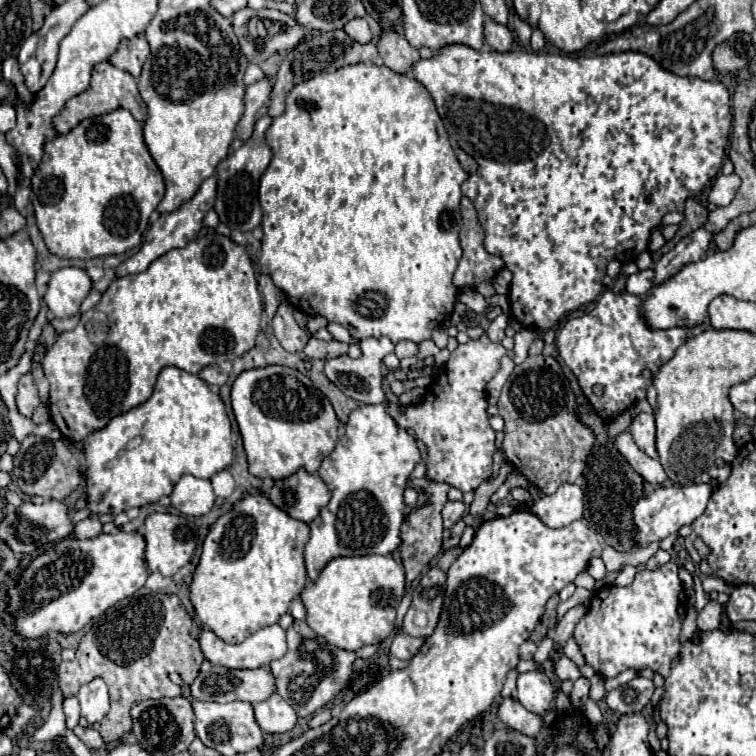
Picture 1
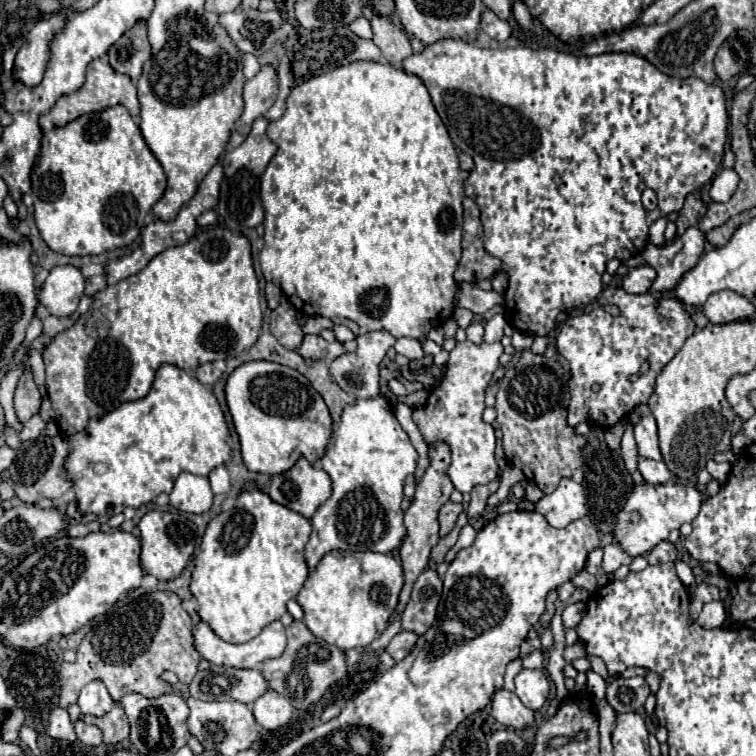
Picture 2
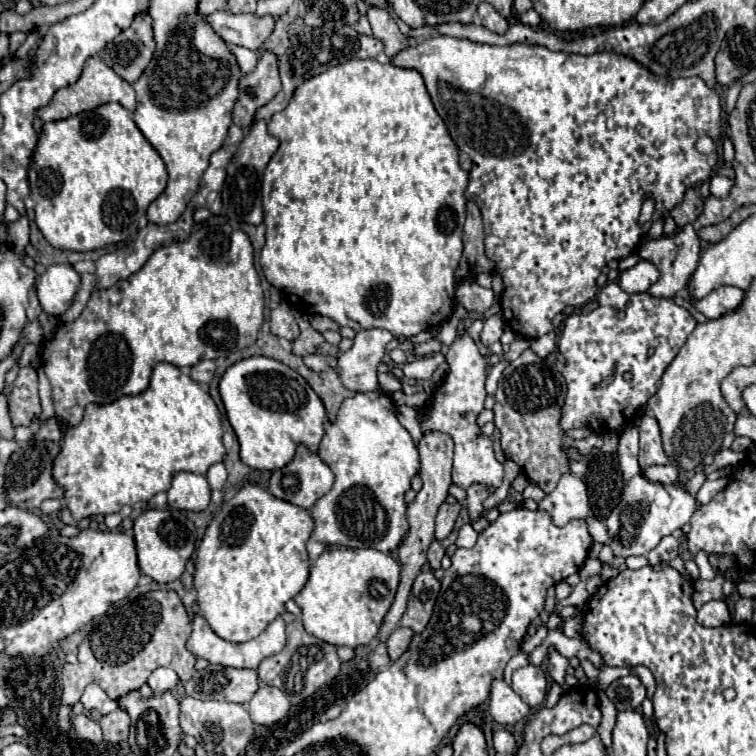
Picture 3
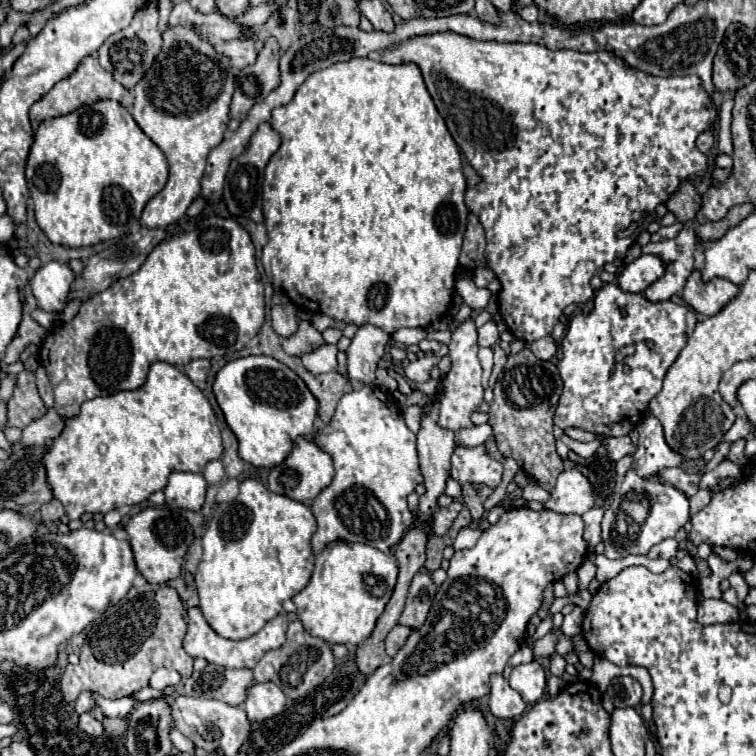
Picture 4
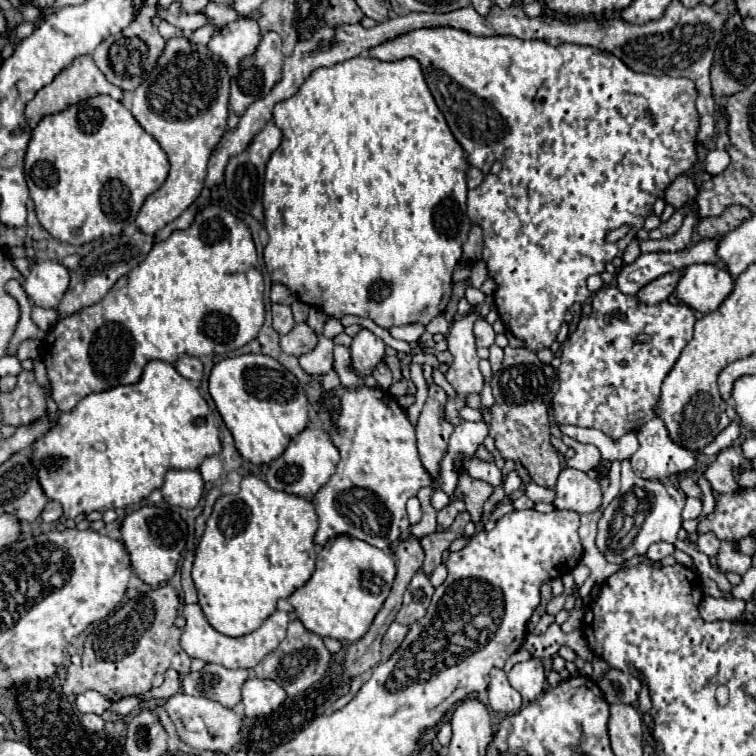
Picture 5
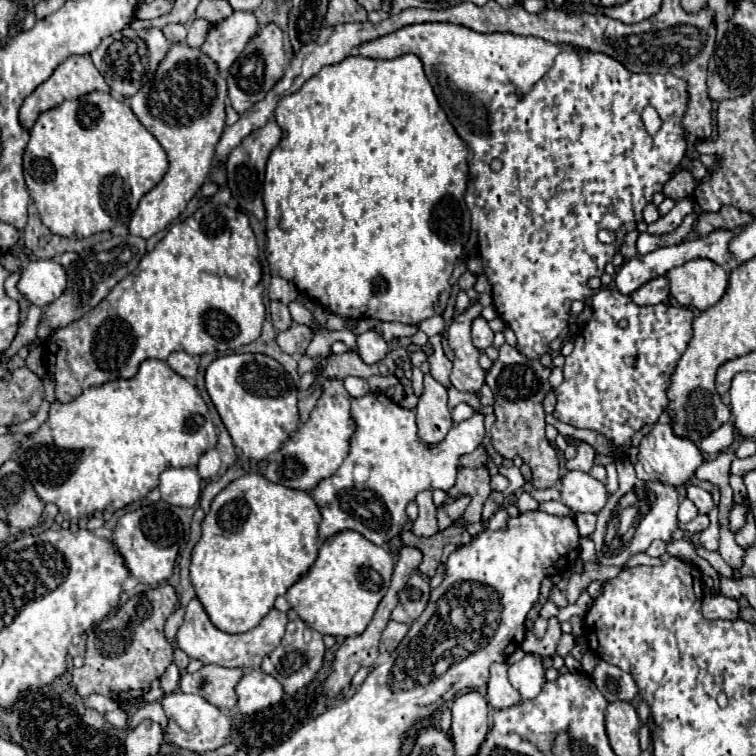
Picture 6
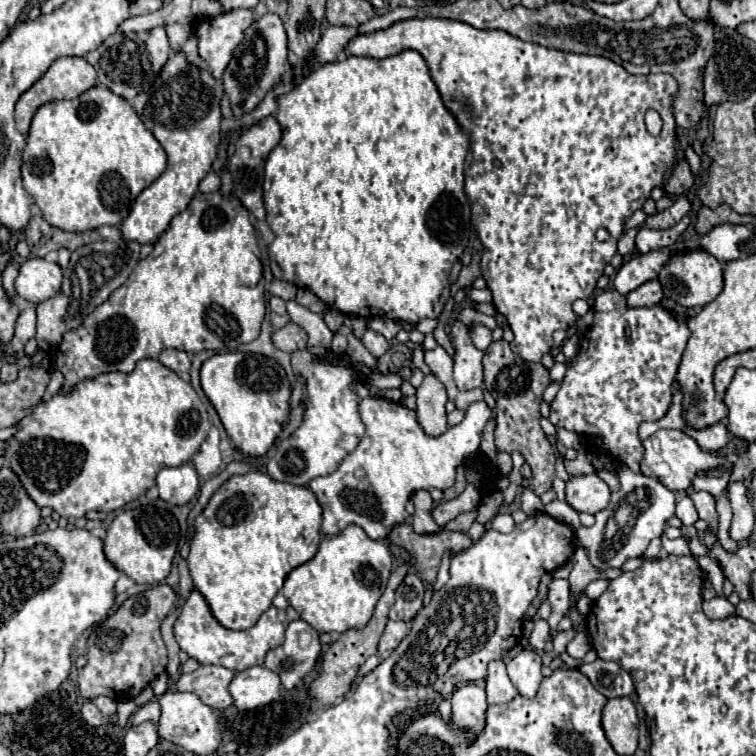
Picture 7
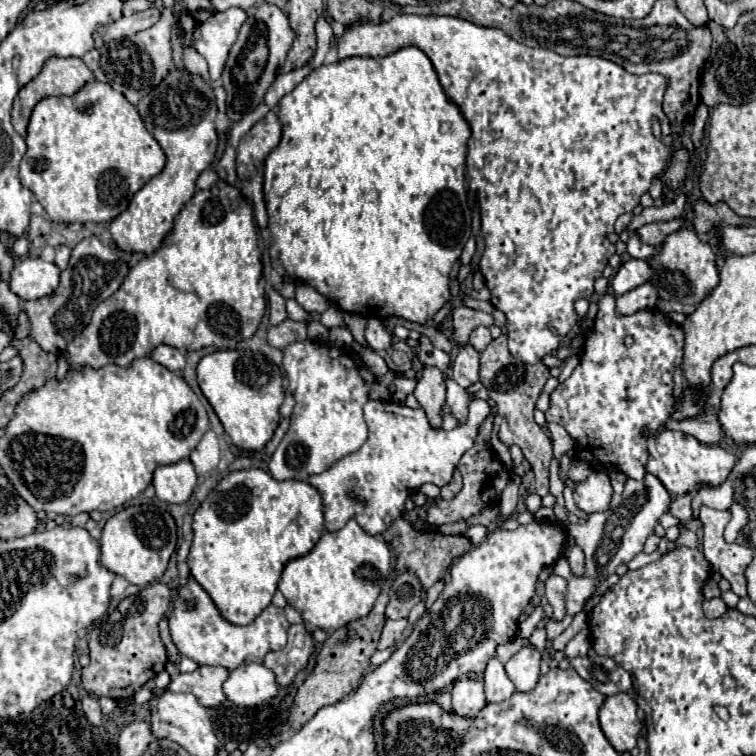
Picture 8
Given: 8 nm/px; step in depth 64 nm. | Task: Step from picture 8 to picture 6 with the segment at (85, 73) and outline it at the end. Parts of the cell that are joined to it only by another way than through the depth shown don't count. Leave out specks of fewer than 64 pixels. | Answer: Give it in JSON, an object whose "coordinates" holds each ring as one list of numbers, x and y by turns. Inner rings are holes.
{"coordinates":[[70,56,62,64,58,64,56,70,52,72,52,76,48,80,44,80,44,84,40,84,24,100,24,104,20,106,20,124,22,124,22,128,30,130,40,112,44,112,48,108,54,108,54,106,62,104,64,100,76,100,76,98,80,98,80,96,84,96,88,92,94,92,94,90,110,90,110,88,104,82,104,78,100,76,100,72,94,68,90,56]]}

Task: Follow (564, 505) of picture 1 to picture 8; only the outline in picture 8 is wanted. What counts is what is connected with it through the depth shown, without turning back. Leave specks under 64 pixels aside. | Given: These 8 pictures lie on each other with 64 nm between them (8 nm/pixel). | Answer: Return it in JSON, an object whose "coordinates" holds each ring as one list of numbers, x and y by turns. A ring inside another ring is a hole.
{"coordinates":[[592,472,584,482,578,482,574,488,574,502,586,514,604,512,612,500,610,478,604,472]]}

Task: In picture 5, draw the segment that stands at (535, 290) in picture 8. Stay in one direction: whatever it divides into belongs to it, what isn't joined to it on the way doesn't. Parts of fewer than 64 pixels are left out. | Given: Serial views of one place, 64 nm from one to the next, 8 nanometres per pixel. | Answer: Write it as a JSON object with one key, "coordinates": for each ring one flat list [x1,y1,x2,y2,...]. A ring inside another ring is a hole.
{"coordinates":[[438,26,438,28,418,28,410,30,406,34,400,34,392,40,386,40,384,44,370,48,370,56,386,62,402,60,402,58,416,58,422,66,426,84,446,116,446,122,456,136,456,140,462,144,462,148,468,154,470,166,478,168,484,174,484,180,478,188,468,192,468,218,472,224,478,224,484,234,484,248,482,248,482,260,488,266,488,274,496,282,496,292,494,292,494,302,496,310,506,324,506,328,512,332,518,340,524,342,524,348,530,352,540,352,544,348,550,348,560,332,560,326,564,322,566,310,574,302,586,302,592,292,586,288,586,278,590,274,602,274,604,264,612,262,612,258,622,256,624,248,636,238,636,232,644,226,644,218,652,214,652,206,656,198,664,196,664,190,670,186,670,182,686,174,694,162,696,162,696,132,698,132,698,112,696,112,696,90,694,82,690,78,672,78,672,76,652,76,652,74,638,74,632,72,622,60,608,52,600,52,598,48,588,48,588,46,576,46,576,44,560,44,560,46,550,46,544,40,520,40,516,36,474,36,470,32,452,28,452,26],[500,160,502,170,498,174,492,174,490,168,492,164],[620,226,630,226,630,232,614,244,604,242,606,232,620,228]]}

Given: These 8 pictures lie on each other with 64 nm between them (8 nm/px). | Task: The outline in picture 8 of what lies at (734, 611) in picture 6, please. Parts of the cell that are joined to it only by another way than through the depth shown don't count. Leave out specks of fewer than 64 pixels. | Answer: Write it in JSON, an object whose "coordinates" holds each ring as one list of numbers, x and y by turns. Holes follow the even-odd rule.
{"coordinates":[[712,598,712,600,704,600,704,614,708,618,718,618,728,610,728,606,724,604,722,598]]}

